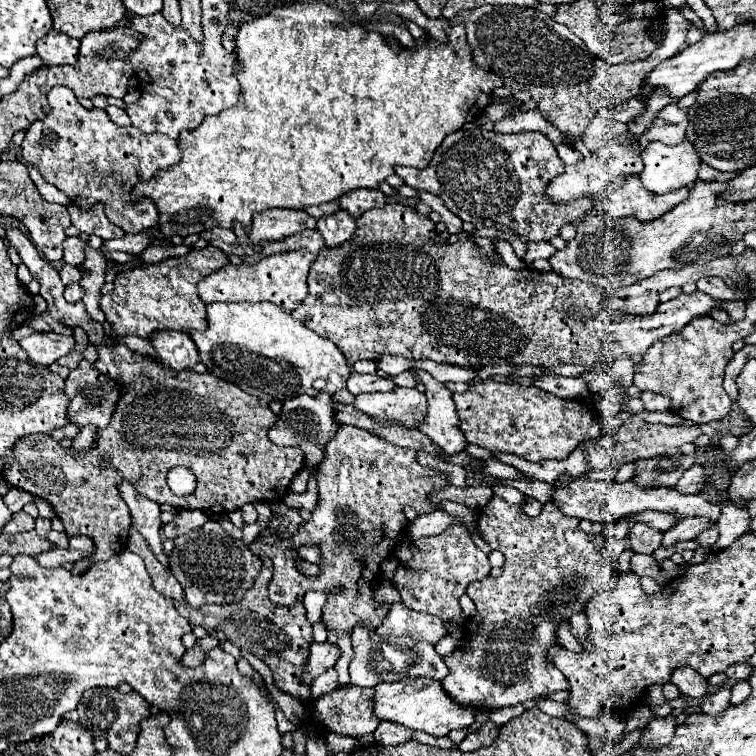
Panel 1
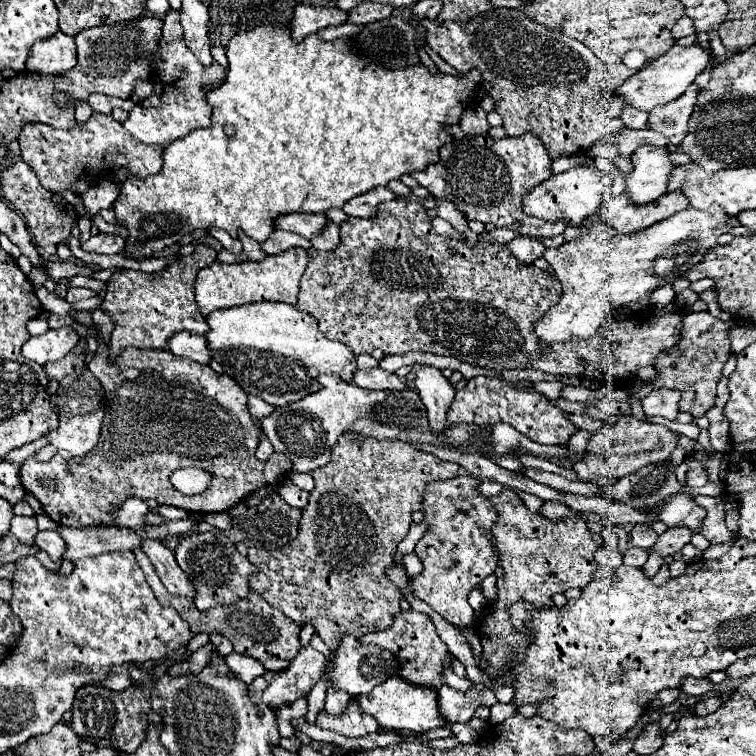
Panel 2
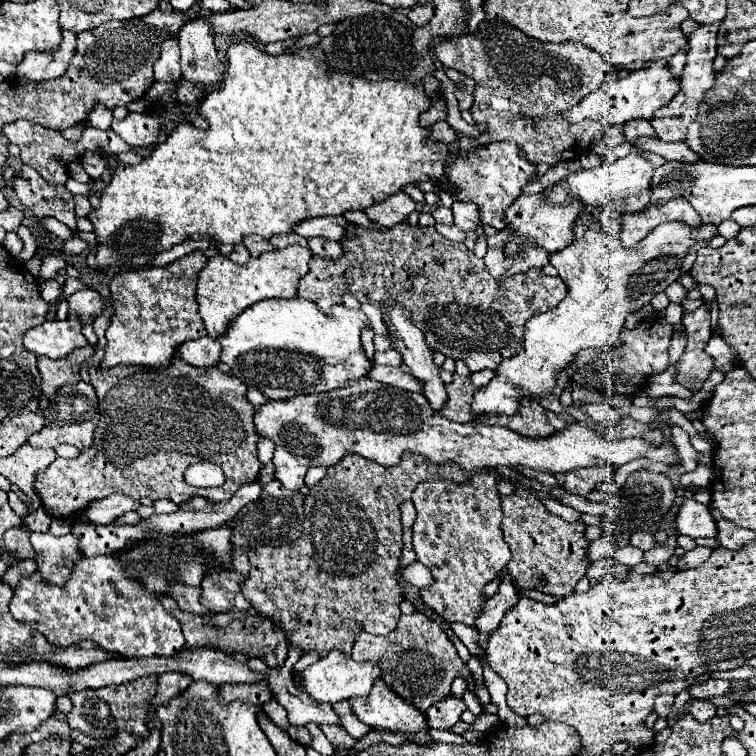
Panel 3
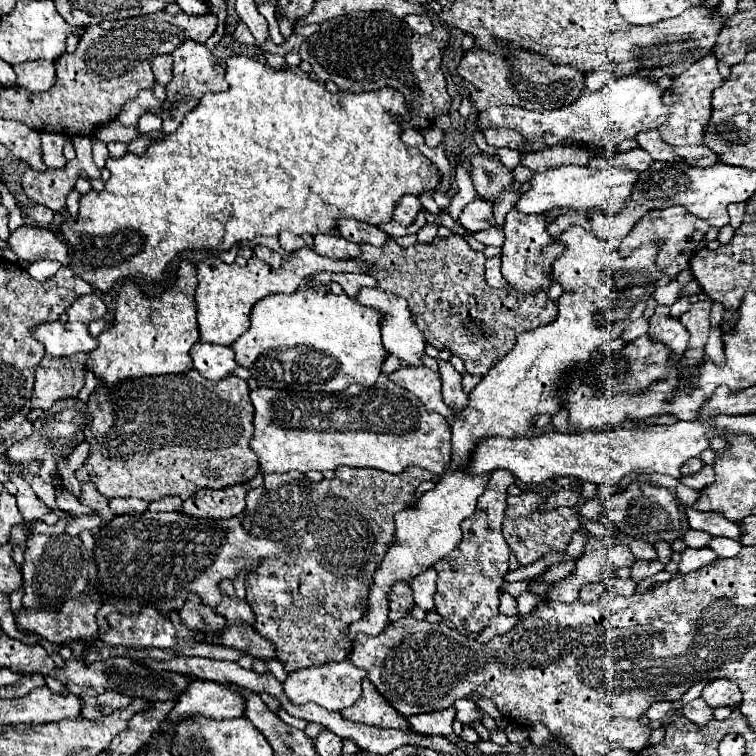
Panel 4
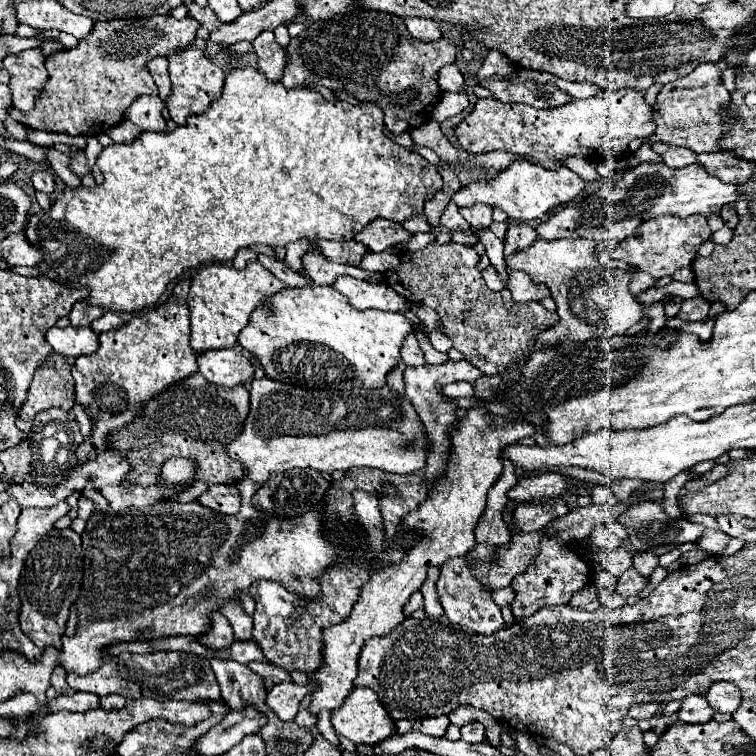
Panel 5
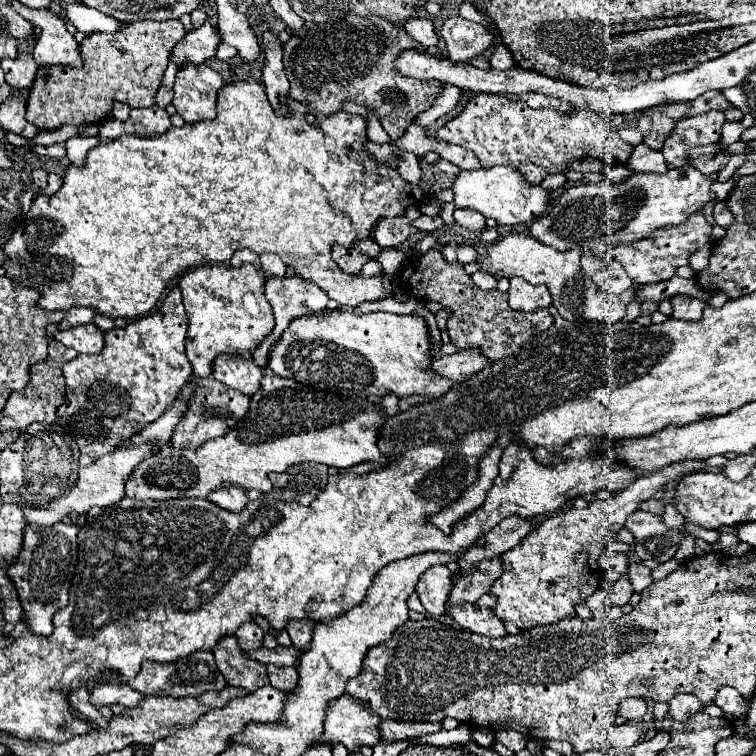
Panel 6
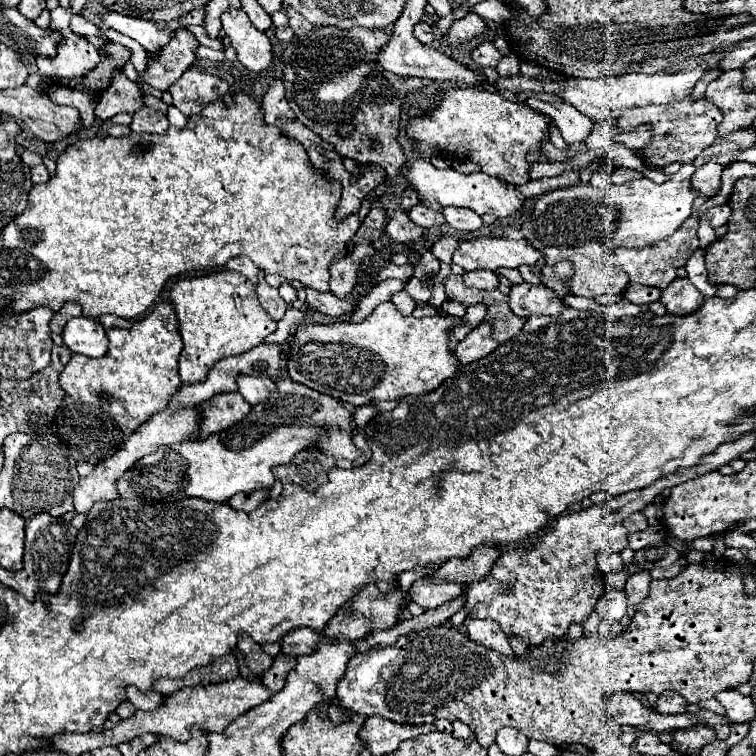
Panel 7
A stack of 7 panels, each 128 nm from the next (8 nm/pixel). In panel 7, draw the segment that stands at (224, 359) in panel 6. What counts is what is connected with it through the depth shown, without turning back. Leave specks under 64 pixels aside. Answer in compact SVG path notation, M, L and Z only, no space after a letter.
M238 376L236 382L238 382L238 392L244 396L244 400L250 406L268 402L270 394L276 392L274 380L264 378L264 376L258 376L258 378L254 378L254 376Z

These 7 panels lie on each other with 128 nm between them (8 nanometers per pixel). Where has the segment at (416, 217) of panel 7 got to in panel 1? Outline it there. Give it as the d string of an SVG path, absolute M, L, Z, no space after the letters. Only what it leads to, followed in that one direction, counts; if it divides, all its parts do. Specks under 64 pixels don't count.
M378 188L376 190L352 190L352 192L346 192L340 200L338 200L340 208L346 210L350 216L358 218L362 216L366 210L370 208L382 208L386 204L386 194L380 192Z

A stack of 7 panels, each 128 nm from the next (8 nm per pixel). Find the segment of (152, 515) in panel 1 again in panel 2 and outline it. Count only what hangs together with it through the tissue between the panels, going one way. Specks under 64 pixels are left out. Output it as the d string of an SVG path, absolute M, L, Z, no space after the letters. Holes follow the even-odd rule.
M128 498L124 500L114 512L114 522L120 524L120 526L128 526L128 528L136 528L136 532L142 530L142 526L146 524L144 522L144 514L148 512L148 506L144 500L140 498ZM144 540L142 552L150 558L150 562L156 568L156 574L160 576L166 590L174 596L184 596L186 600L196 598L196 588L192 580L186 576L186 572L176 564L176 558L170 548L166 548L158 540Z

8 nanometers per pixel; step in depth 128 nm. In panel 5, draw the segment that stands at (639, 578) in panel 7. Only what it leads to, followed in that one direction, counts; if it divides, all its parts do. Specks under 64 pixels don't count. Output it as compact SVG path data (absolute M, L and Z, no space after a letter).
M638 552L638 554L634 554L634 570L640 576L648 578L654 572L656 566L658 566L658 556L652 556L652 552Z

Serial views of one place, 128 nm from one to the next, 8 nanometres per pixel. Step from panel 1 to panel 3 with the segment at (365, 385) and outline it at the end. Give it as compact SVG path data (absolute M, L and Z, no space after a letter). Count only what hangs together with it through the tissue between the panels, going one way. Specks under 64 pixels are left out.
M374 366L372 372L368 374L368 378L396 386L396 388L402 388L402 390L408 390L408 392L422 392L422 382L408 372L402 372L400 368Z

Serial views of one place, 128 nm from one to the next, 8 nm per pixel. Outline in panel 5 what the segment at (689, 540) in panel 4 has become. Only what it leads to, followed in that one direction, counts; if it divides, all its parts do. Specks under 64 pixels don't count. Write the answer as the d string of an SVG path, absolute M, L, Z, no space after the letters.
M706 528L704 530L704 536L700 536L700 540L696 542L702 550L710 552L710 554L722 554L722 550L726 548L726 544L730 542L732 538L728 534L724 534L722 530L710 530Z

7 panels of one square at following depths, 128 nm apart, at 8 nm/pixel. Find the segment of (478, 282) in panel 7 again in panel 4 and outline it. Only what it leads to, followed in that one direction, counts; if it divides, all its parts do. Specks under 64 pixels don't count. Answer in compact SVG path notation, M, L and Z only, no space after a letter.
M488 258L486 260L486 282L492 288L506 288L506 280L500 272L500 258Z

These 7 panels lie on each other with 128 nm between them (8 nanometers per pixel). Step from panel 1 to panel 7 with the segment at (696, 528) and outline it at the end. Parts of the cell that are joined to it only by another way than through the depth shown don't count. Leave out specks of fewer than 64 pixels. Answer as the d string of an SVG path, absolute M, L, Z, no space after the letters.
M606 590L596 604L596 612L604 622L620 622L626 608L628 604L624 600L624 592L620 590Z

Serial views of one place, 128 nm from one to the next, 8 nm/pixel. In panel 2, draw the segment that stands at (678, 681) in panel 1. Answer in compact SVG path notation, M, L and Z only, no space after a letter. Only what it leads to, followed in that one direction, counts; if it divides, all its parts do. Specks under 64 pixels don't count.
M684 678L680 684L680 690L692 696L704 696L710 690L714 690L714 684L708 678Z

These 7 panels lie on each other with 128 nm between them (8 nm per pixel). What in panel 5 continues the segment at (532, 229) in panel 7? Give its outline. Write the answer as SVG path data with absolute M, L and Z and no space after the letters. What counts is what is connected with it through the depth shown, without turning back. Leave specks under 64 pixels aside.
M644 162L632 170L626 170L616 184L602 184L594 194L572 200L546 222L536 226L536 232L544 240L590 238L596 242L596 254L600 256L600 250L614 250L618 242L650 218L662 214L674 214L678 218L688 218L692 214L708 216L712 212L720 214L720 208L728 202L736 202L736 196L736 184L726 184L716 176L710 176L700 164L674 170L666 164Z

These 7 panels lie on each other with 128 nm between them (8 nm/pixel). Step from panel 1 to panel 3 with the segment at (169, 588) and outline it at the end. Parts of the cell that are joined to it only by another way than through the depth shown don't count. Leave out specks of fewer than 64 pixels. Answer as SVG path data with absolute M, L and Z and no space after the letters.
M170 596L160 598L164 610L168 614L172 614L184 632L186 638L186 646L188 648L200 648L200 646L212 646L222 650L224 654L234 654L234 652L242 652L246 656L258 656L262 658L270 668L280 668L288 656L288 644L284 640L284 632L280 632L280 628L272 626L268 622L268 618L260 618L258 612L248 610L248 612L226 612L226 614L212 614L212 616L192 616L182 612L176 602Z

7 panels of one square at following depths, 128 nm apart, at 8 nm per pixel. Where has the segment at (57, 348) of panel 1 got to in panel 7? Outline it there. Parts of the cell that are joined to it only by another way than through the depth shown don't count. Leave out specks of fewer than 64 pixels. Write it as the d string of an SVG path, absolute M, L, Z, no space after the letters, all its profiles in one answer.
M76 316L68 320L68 324L64 326L62 338L72 352L84 354L90 358L104 356L108 348L108 336L104 326L98 320L86 318L86 316Z

